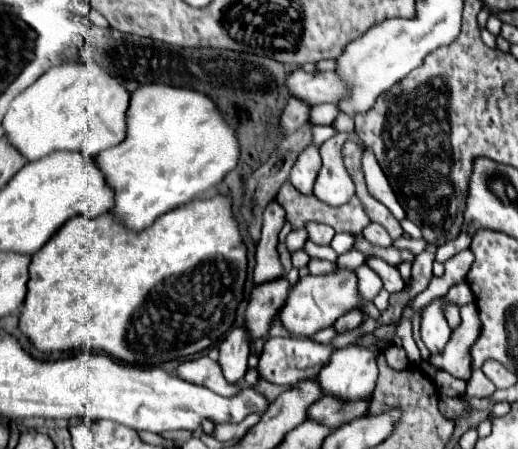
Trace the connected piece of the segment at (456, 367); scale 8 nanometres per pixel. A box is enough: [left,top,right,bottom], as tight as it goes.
[428,303,480,381]

